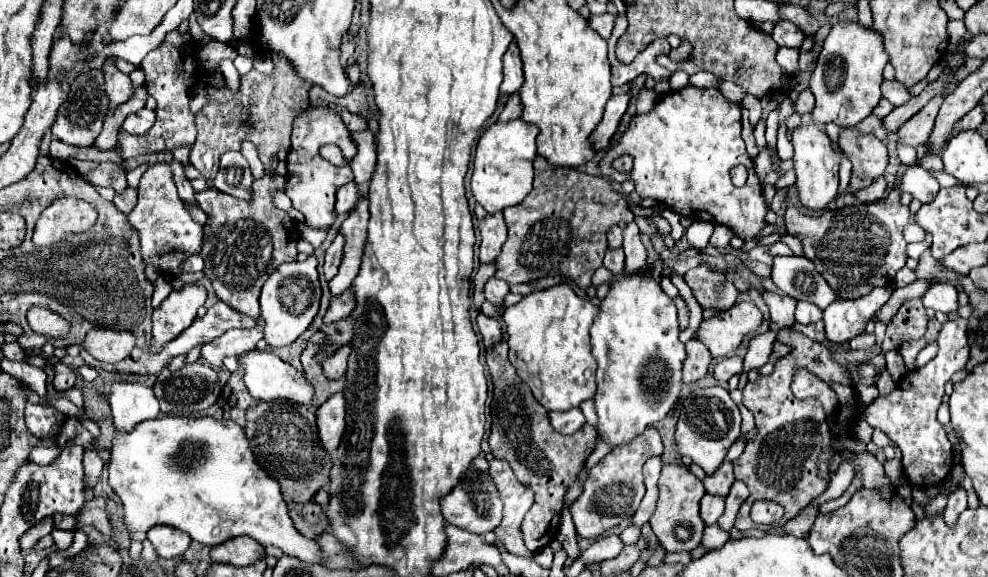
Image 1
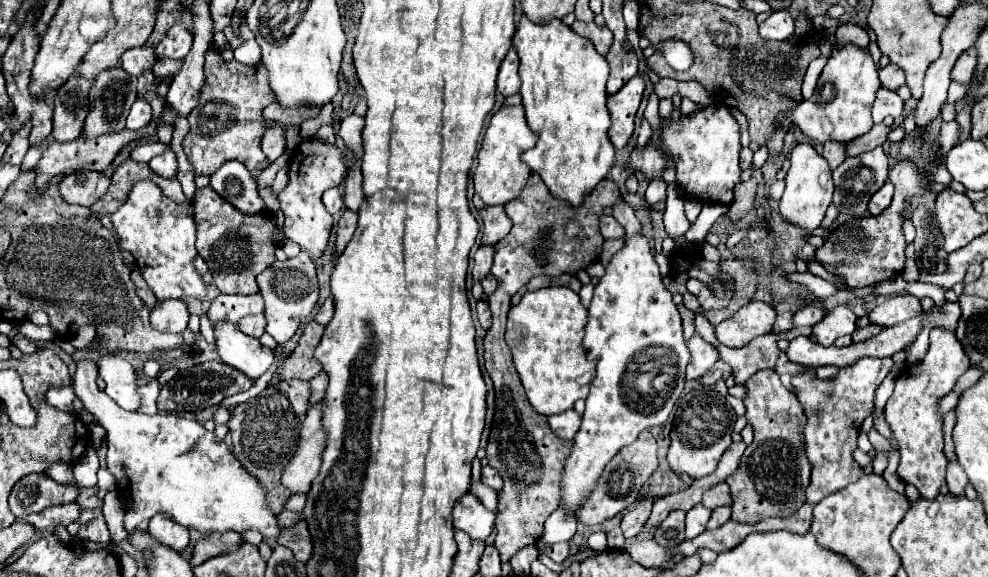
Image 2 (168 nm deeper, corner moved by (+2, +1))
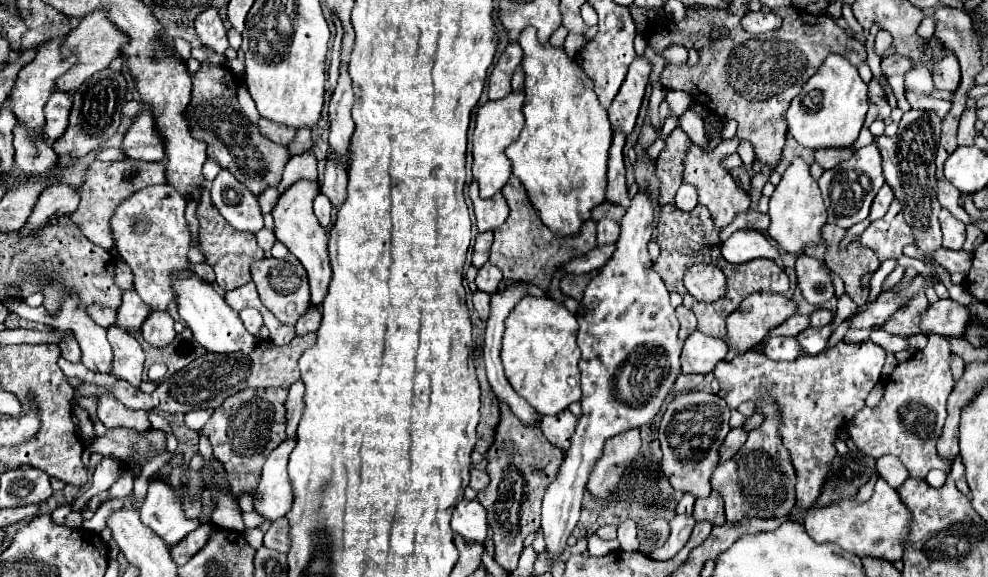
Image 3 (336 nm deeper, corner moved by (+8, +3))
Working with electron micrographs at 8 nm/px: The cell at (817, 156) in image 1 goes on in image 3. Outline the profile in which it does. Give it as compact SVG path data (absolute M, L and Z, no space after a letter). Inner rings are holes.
M794 158L794 162L782 174L780 184L770 196L770 226L768 236L778 242L784 252L800 254L806 248L812 248L820 242L822 226L826 224L826 208L818 190L816 180L808 172L808 164L802 158Z

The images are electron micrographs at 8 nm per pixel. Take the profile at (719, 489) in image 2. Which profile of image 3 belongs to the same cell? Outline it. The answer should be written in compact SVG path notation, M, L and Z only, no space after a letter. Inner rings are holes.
M712 492L708 498L698 498L694 504L692 512L696 522L710 522L712 526L720 526L726 522L724 518L724 506L722 506L722 496Z

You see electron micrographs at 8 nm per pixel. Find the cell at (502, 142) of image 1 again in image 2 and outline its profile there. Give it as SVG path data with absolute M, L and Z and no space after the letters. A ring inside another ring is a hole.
M502 106L490 120L486 132L484 132L484 140L482 140L482 148L478 150L478 164L472 176L474 182L474 192L482 198L482 202L486 206L504 206L512 200L516 200L526 184L526 180L530 178L530 168L528 164L522 162L522 154L532 148L536 144L536 132L530 130L530 126L526 124L526 116L524 116L524 108L522 106Z

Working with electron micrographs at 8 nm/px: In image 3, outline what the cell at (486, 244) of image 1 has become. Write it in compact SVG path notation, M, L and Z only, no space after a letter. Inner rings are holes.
M470 192L472 204L474 204L474 214L476 214L476 226L478 232L488 232L488 230L496 230L498 226L504 224L504 220L508 218L508 204L502 196L502 192L496 192L492 198L482 200L476 196L476 192Z

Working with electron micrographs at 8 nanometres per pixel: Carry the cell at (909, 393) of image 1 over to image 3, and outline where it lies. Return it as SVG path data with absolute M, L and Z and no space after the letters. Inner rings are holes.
M930 334L928 346L916 352L910 360L896 366L886 386L886 392L876 408L862 408L848 422L850 440L874 458L894 454L908 468L912 478L926 478L932 468L948 470L950 464L938 456L936 442L946 420L946 400L954 388L954 378L948 366L950 344L944 336Z

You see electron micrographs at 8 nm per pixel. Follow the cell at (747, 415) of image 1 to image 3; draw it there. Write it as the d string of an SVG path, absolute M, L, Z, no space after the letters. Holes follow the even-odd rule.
M732 428L728 432L724 444L720 446L720 462L730 460L738 452L738 448L746 442L746 436L748 436L748 432L744 428Z

